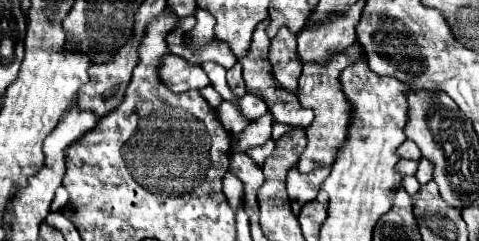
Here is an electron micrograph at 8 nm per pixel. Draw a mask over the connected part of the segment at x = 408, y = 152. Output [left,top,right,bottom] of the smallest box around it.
[397,139,421,159]

